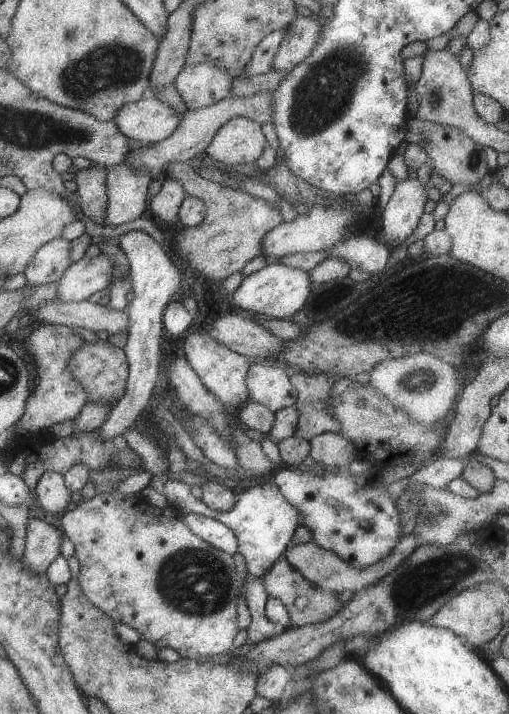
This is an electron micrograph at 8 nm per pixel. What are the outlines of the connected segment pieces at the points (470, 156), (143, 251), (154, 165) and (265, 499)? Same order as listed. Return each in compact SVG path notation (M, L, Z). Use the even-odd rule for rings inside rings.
M407 116L405 123L405 136L403 142L406 144L417 144L421 150L425 151L430 160L432 170L439 176L447 179L451 185L460 183L463 185L472 185L478 189L478 182L489 174L487 163L485 163L485 153L481 145L473 142L467 135L459 132L455 127L449 125L440 125L431 121L422 121L417 117Z
M139 230L123 233L111 242L121 249L128 262L128 272L132 282L133 300L127 304L125 312L128 316L126 343L122 347L128 362L126 388L117 402L110 408L110 413L98 430L98 437L103 440L123 434L129 428L139 413L149 407L153 401L153 392L157 386L158 371L161 366L161 342L165 336L162 316L171 296L182 292L184 284L181 274L175 268L167 252L161 249L158 242L149 234Z
M272 92L257 93L252 99L235 97L229 94L209 106L201 107L194 111L185 110L177 126L172 130L172 133L169 133L169 136L159 142L151 143L150 145L145 144L135 150L131 149L127 152L124 162L134 171L145 171L153 179L159 178L161 172L166 170L167 165L171 165L174 162L189 162L192 157L204 152L205 147L211 142L217 129L231 117L247 117L261 126L266 123L271 124Z
M268 480L244 490L231 510L222 513L211 510L208 517L218 520L233 532L236 550L243 557L246 572L262 579L290 544L297 528L297 514L297 510L285 500L281 491Z

